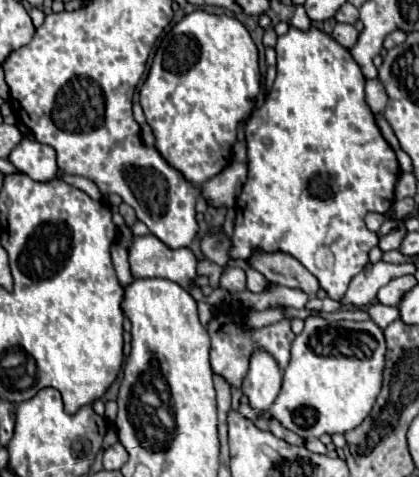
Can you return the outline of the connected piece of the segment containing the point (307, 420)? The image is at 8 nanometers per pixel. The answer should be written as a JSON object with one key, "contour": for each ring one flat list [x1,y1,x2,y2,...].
{"contour":[[313,314,291,344,291,362,285,368,281,392,267,412,301,438,345,434,359,426,371,412,381,390,383,360,385,338,375,322,329,322]]}

